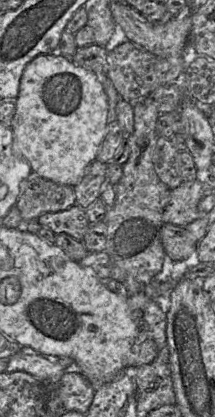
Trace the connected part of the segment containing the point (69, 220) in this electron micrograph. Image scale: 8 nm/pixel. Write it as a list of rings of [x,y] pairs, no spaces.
[[[73,205],[58,212],[46,212],[39,216],[39,224],[50,228],[55,234],[66,233],[82,241],[90,226],[85,209]]]

